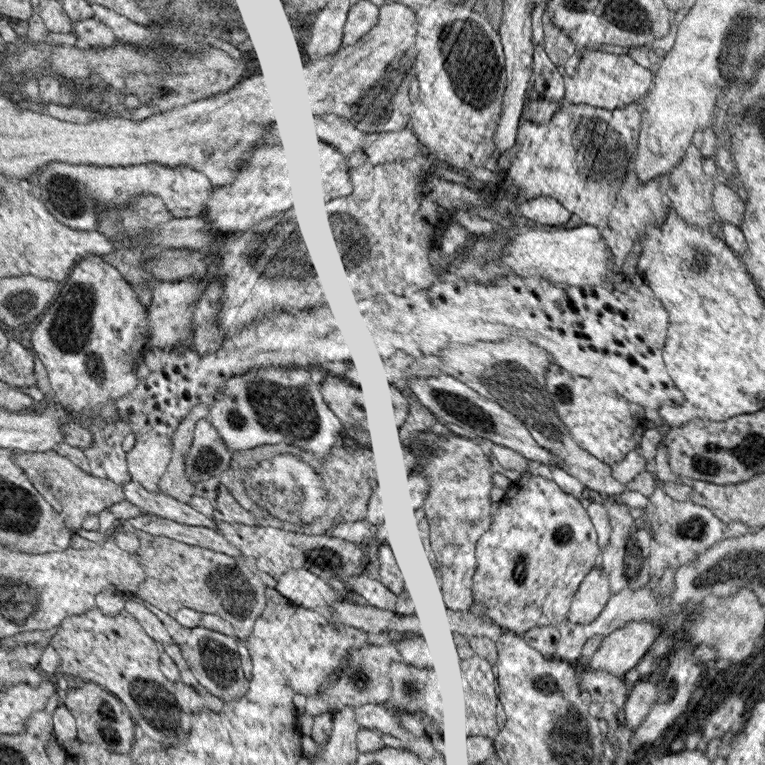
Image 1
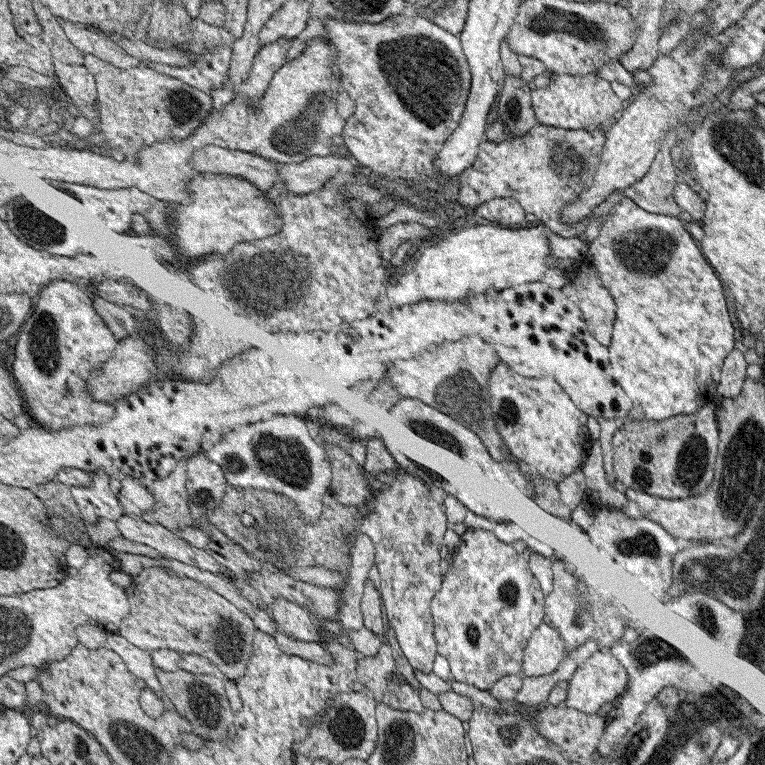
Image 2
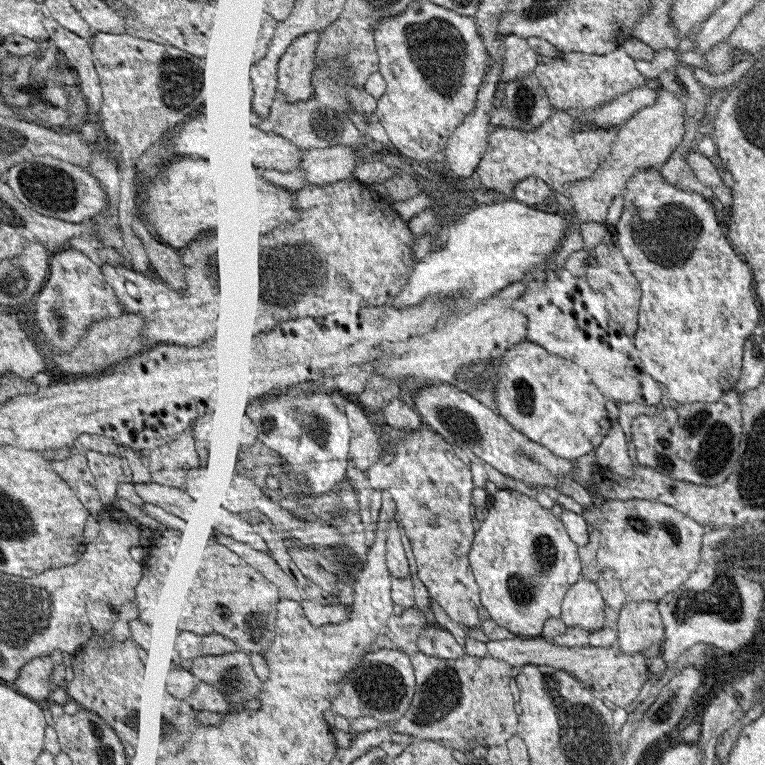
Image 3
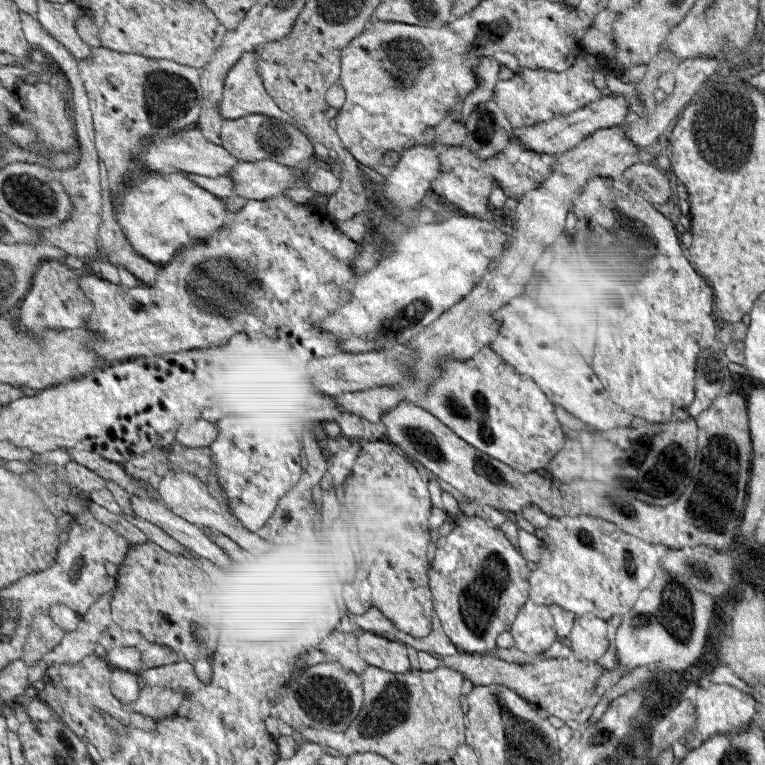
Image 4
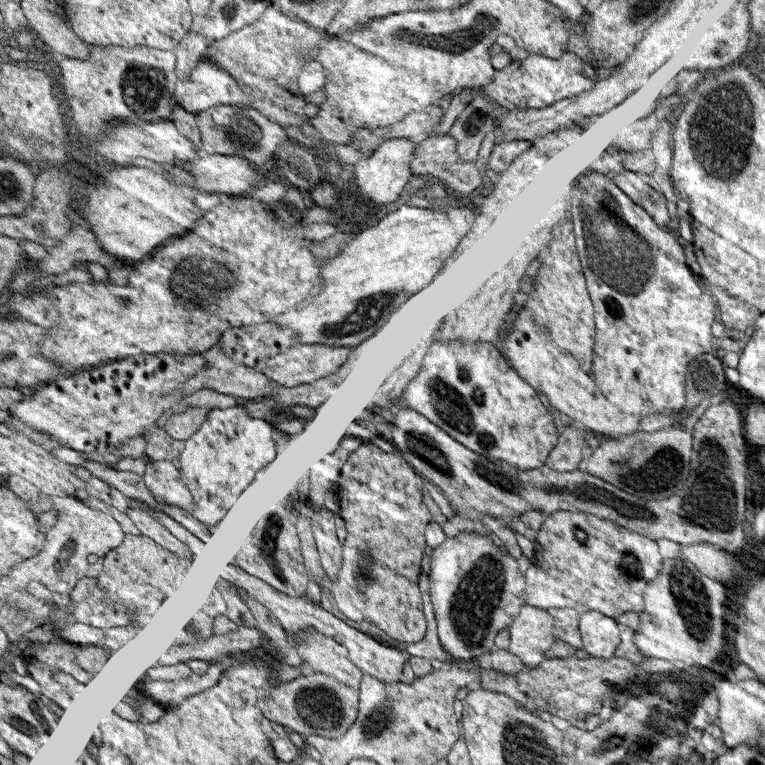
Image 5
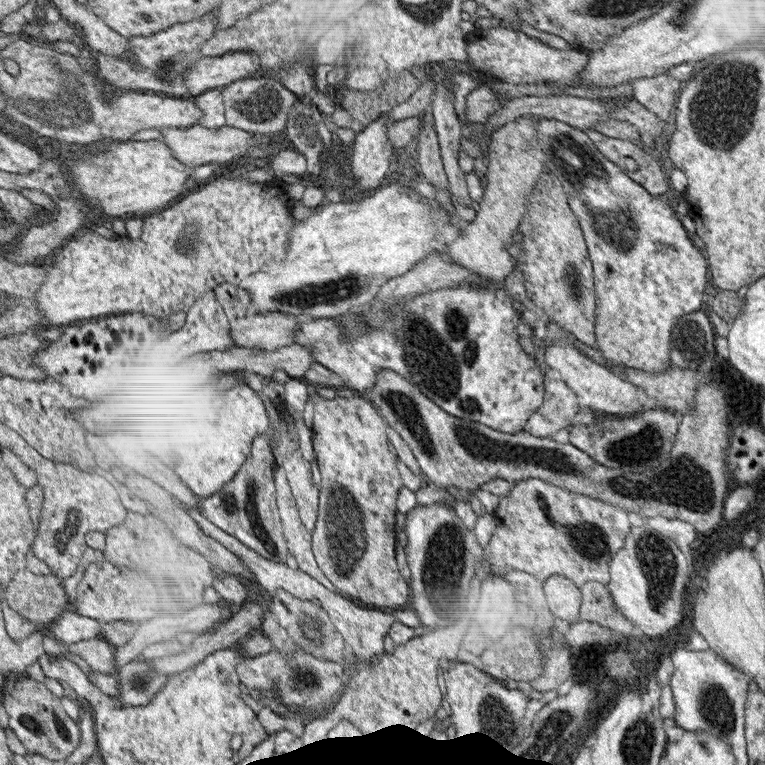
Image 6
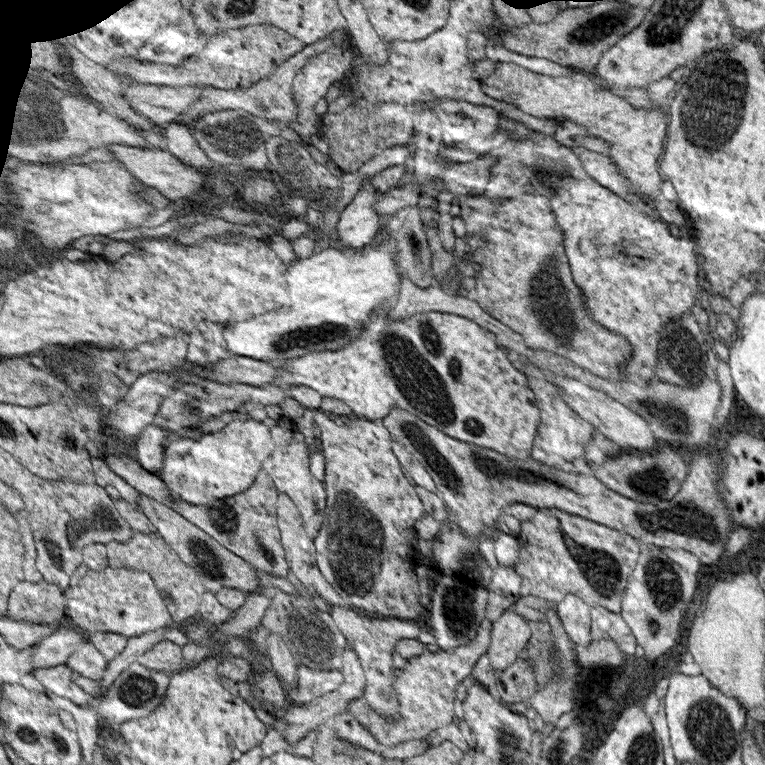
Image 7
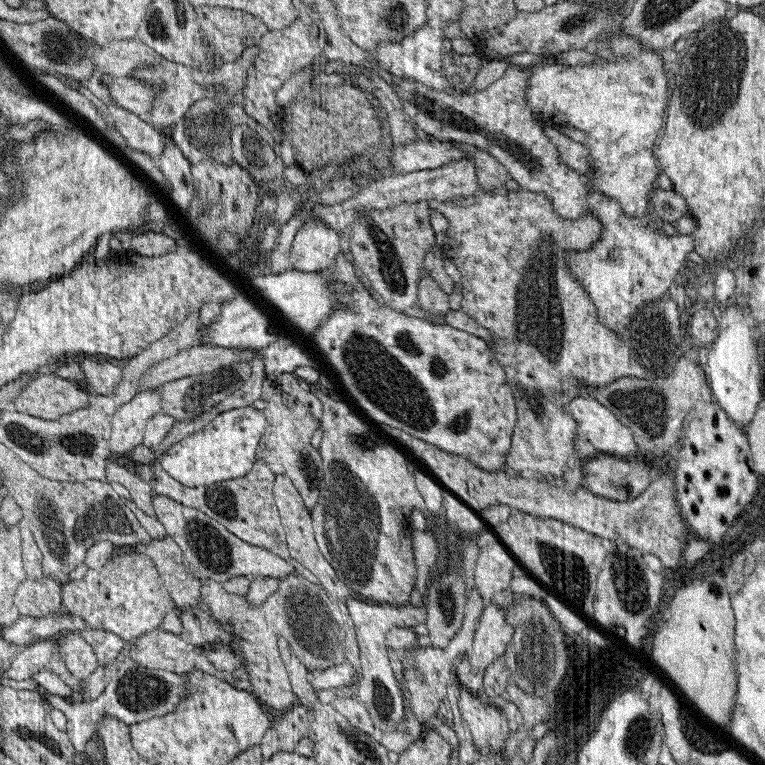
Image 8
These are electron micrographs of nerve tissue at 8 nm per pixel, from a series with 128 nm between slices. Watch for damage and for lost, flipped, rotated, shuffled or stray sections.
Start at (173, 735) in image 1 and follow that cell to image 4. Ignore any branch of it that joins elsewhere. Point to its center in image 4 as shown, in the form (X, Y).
(80, 694)

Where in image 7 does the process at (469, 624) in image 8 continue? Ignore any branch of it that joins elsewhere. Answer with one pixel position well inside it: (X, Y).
(425, 689)

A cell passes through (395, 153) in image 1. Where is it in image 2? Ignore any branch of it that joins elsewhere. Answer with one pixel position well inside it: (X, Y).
(310, 175)

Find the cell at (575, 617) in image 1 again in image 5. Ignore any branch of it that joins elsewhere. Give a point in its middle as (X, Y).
(533, 633)

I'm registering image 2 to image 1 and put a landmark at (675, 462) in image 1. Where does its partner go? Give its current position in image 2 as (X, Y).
(626, 478)

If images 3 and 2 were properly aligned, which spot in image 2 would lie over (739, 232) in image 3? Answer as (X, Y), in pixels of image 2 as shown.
(707, 243)

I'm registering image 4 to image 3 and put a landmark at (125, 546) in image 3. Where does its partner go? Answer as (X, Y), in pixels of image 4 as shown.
(105, 561)

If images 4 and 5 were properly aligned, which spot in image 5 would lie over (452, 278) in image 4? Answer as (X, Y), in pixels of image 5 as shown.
(438, 261)

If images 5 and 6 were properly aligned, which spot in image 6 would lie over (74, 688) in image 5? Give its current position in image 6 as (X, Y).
(99, 696)

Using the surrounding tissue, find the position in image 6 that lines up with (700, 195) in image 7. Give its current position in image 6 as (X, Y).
(704, 185)

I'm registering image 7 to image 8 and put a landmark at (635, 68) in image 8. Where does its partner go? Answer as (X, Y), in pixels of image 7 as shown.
(631, 82)

